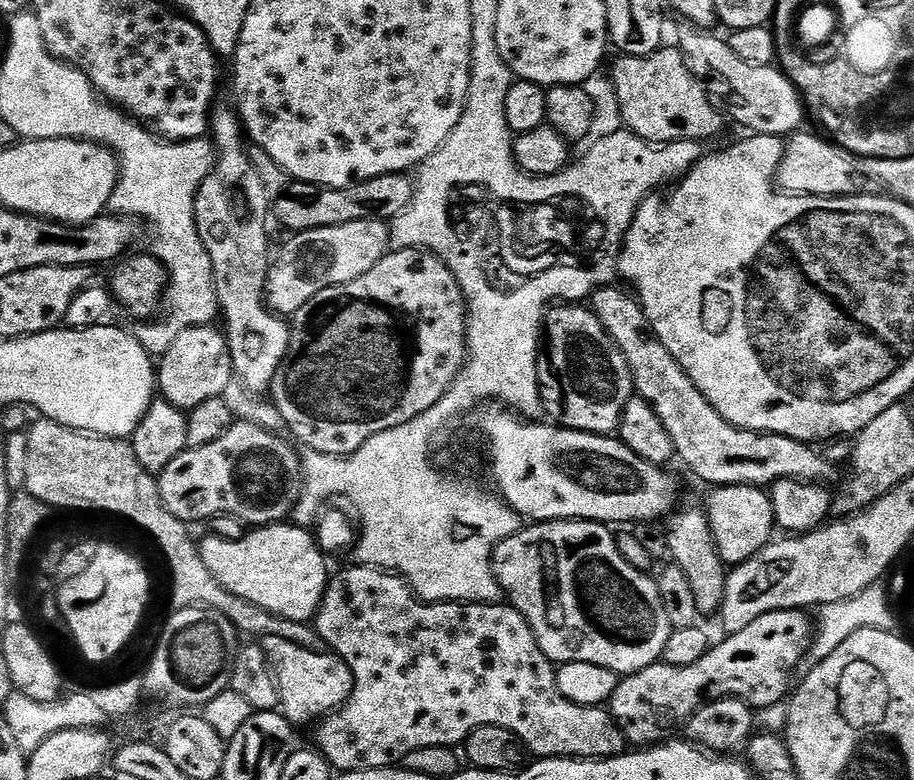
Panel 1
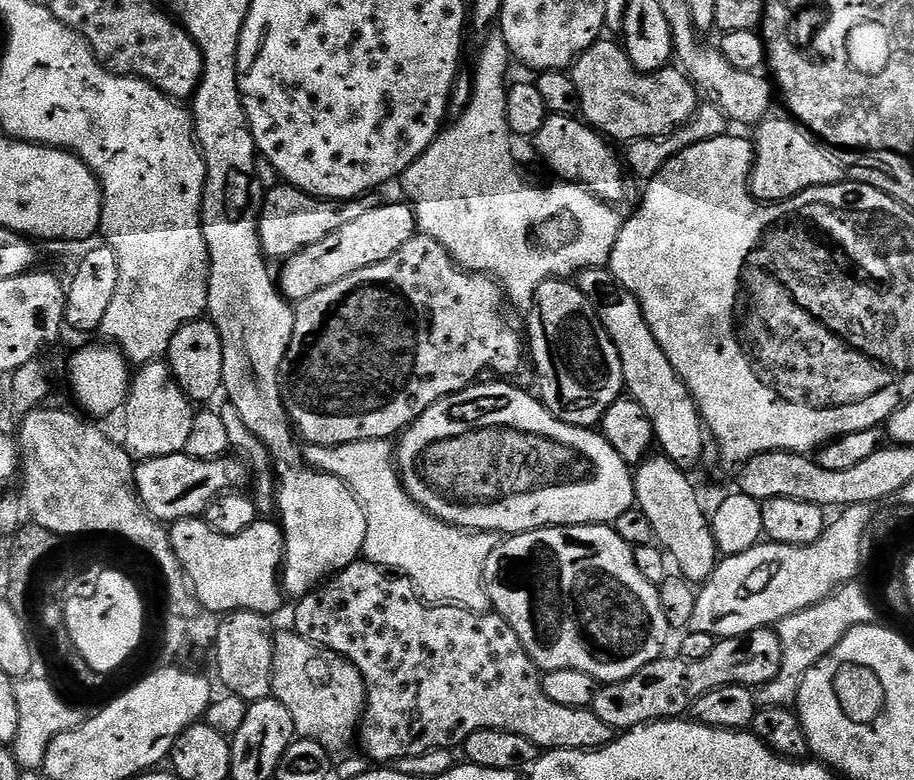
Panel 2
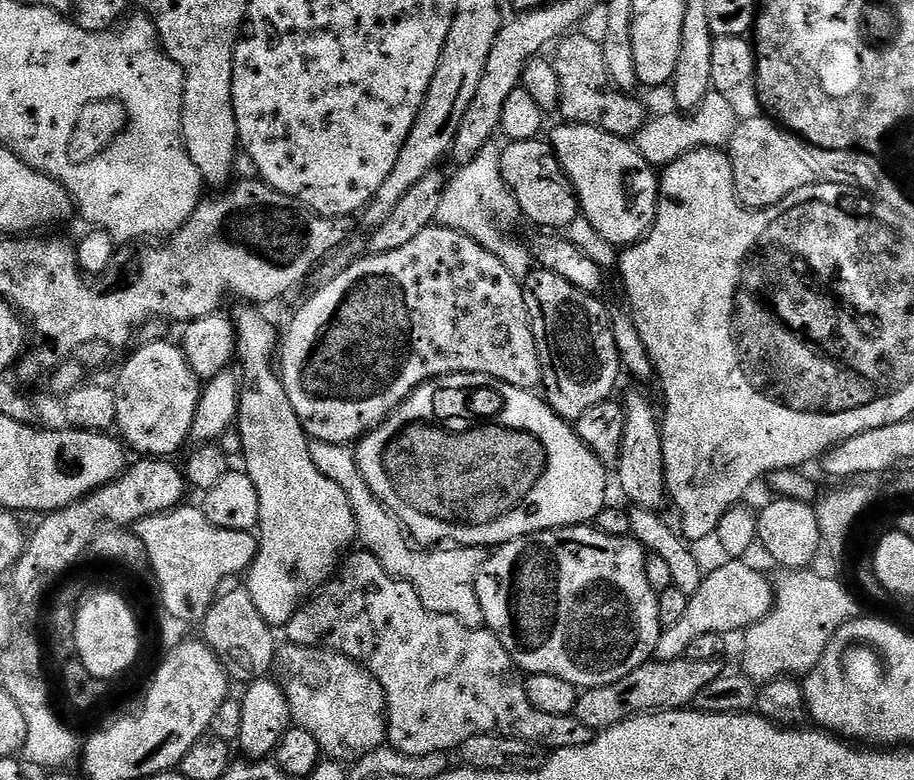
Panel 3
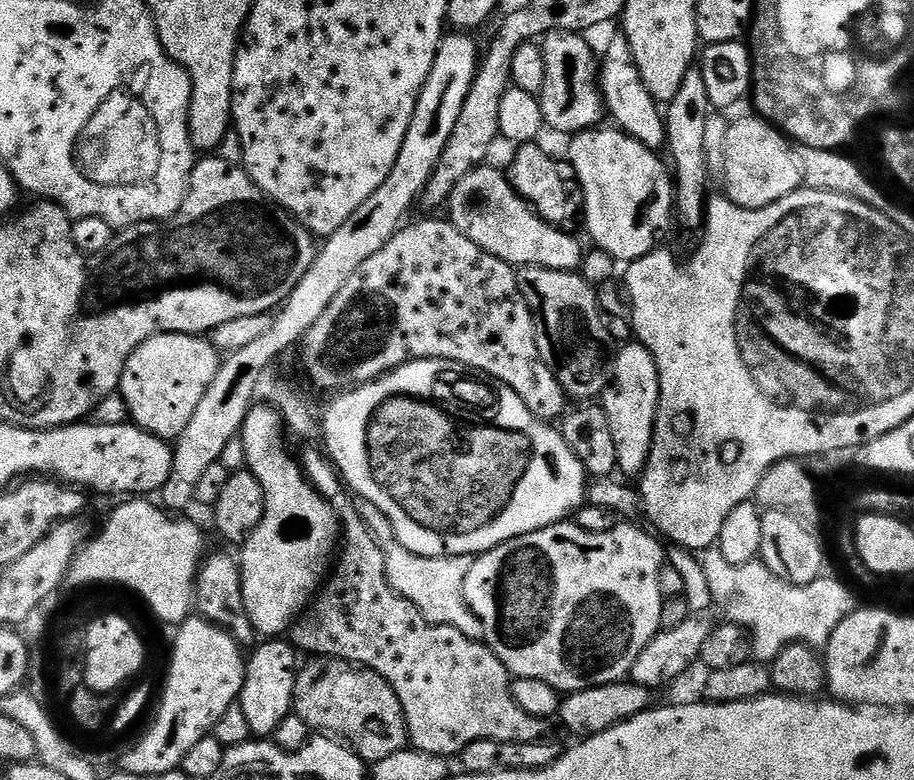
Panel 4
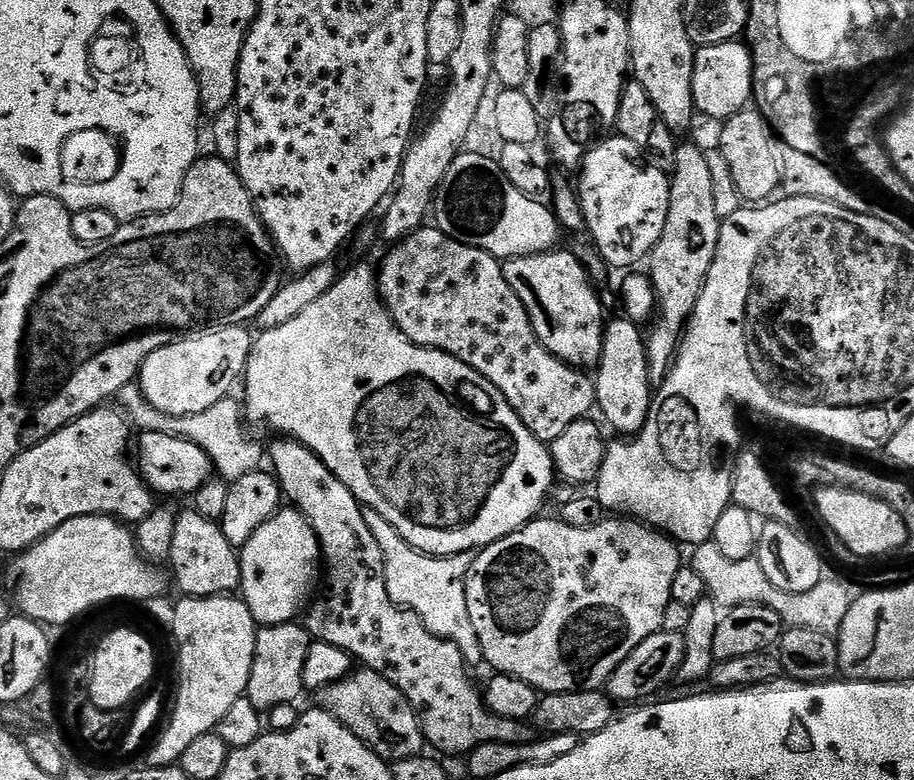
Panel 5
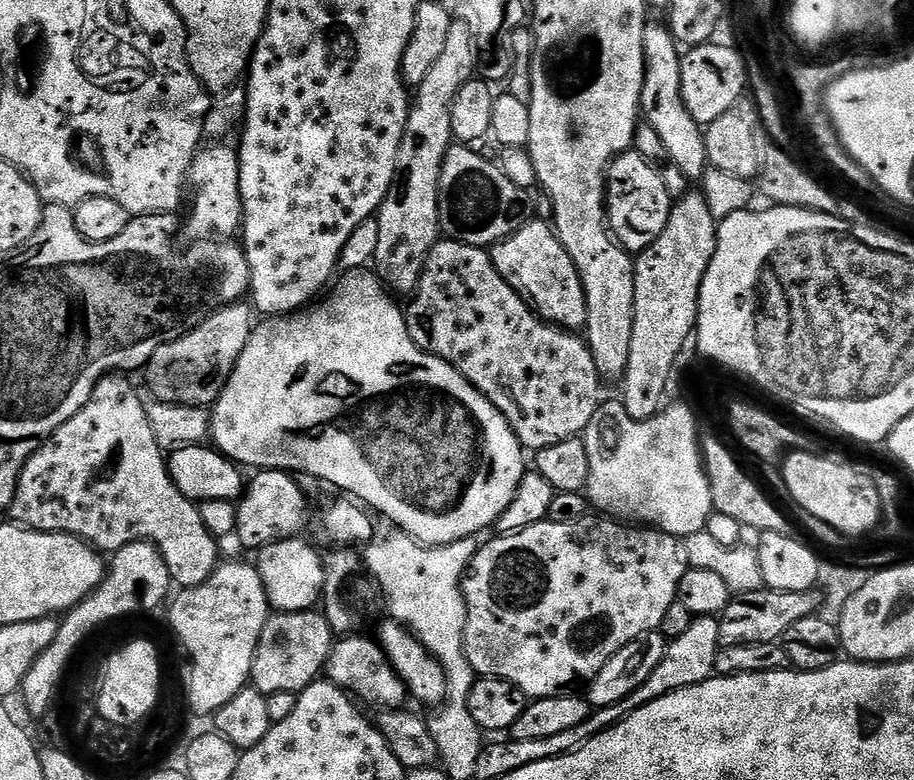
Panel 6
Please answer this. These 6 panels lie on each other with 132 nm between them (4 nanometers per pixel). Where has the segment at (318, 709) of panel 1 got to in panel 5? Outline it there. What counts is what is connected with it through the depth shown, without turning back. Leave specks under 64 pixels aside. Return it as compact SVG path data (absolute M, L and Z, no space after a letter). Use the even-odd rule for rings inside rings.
M361 667L340 681L326 685L318 692L319 707L325 708L331 716L338 718L362 741L369 750L383 760L395 762L411 756L421 755L425 751L426 741L420 728L420 720L410 702L393 684L386 682L382 674Z

